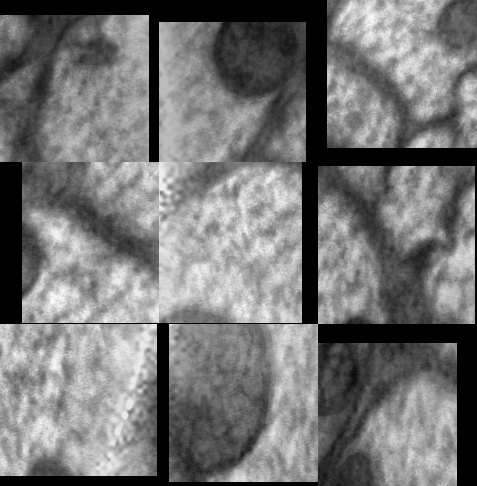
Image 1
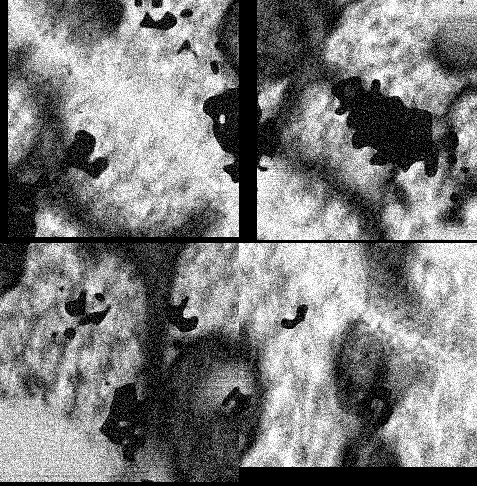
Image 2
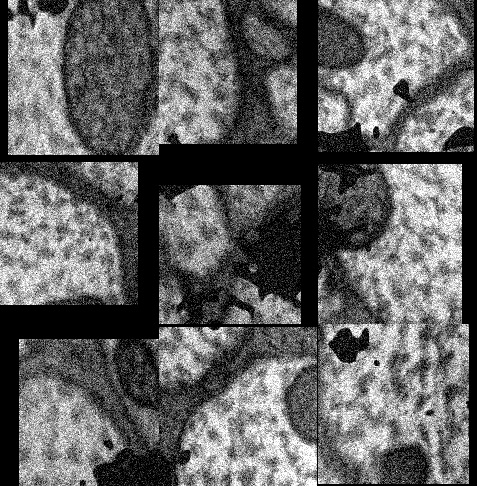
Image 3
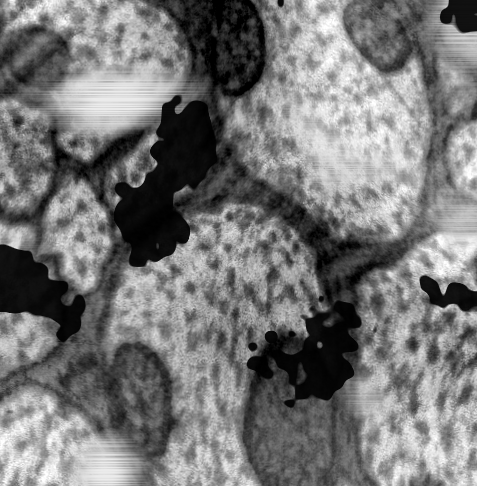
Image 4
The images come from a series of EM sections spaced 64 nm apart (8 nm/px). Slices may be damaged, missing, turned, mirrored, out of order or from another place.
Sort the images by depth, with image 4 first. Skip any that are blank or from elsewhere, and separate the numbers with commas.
4, 2, 1, 3

